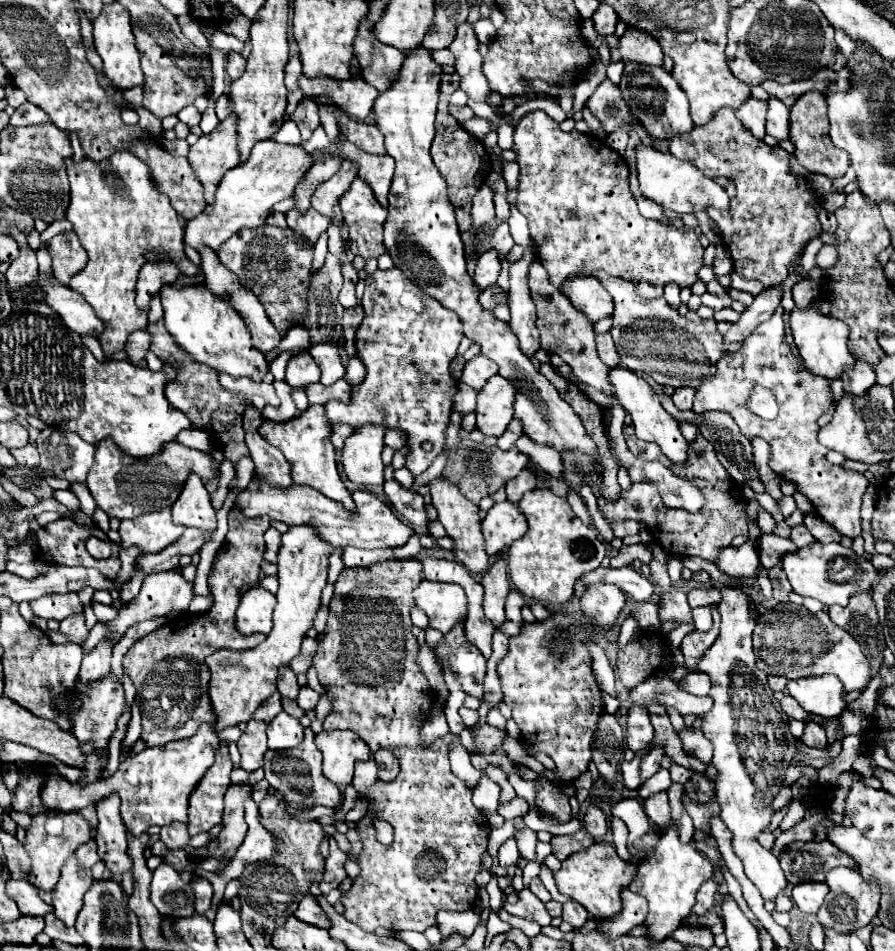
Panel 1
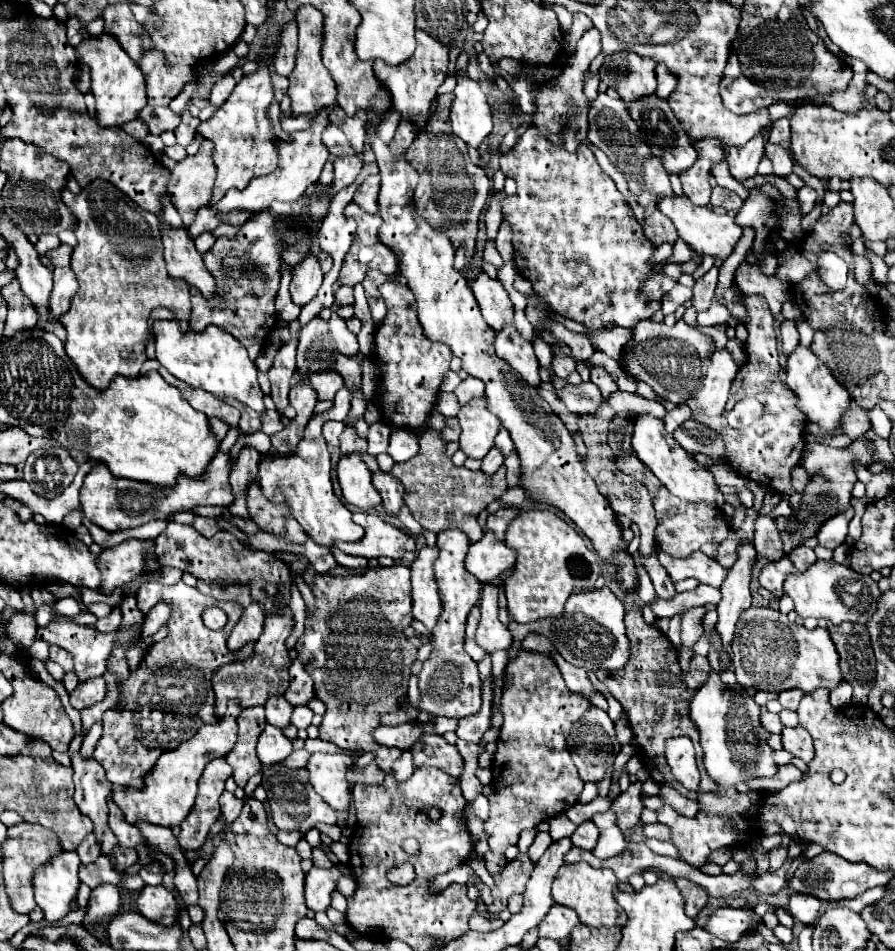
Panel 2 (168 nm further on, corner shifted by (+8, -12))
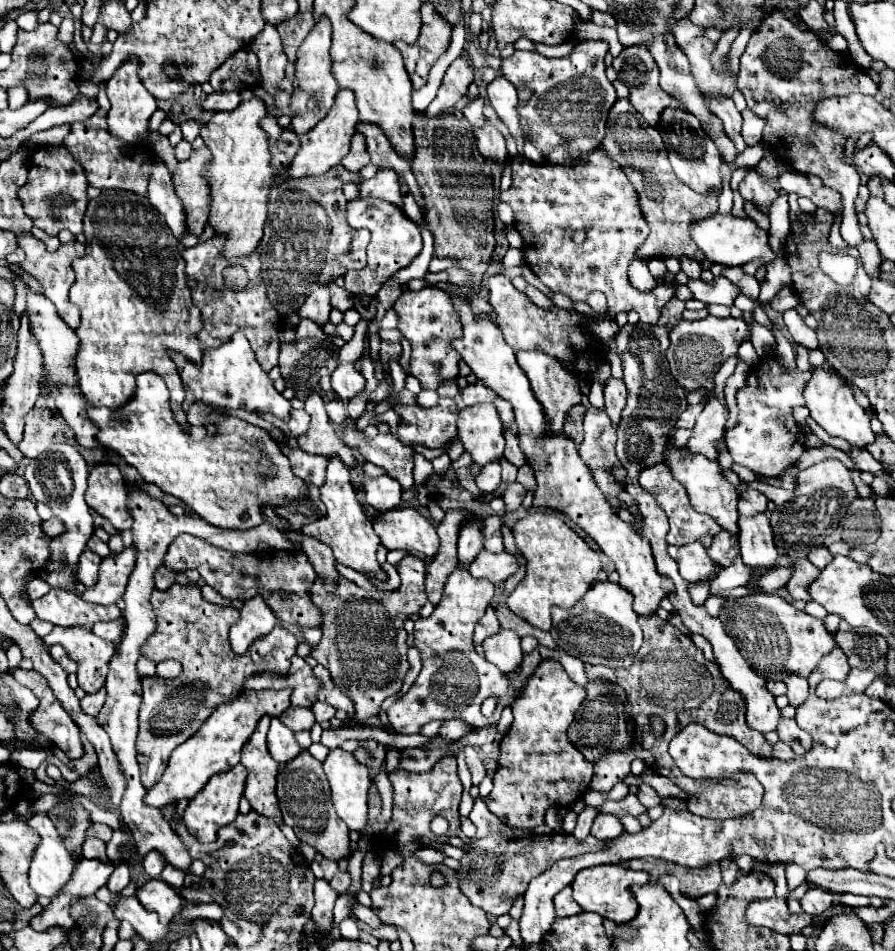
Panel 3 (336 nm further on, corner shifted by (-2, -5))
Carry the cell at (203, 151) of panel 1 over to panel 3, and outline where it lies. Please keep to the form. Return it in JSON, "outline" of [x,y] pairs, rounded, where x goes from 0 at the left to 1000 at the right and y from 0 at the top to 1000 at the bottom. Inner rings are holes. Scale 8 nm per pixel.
{"outline":[[[222,155],[213,161],[209,169],[202,169],[193,182],[196,203],[204,213],[207,237],[213,247],[225,247],[231,237],[231,220],[236,213],[234,195],[227,188],[227,178],[236,163],[229,155]]]}

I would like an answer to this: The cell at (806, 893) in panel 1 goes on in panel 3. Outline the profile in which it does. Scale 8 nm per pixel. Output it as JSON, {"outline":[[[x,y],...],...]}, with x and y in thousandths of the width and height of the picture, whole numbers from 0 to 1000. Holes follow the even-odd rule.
{"outline":[[[906,935],[904,939],[899,939],[897,945],[895,945],[897,958],[904,960],[906,964],[917,962],[917,960],[928,952],[928,945],[922,943],[922,941],[924,941],[924,939],[920,939],[920,937],[915,937],[915,935]]]}

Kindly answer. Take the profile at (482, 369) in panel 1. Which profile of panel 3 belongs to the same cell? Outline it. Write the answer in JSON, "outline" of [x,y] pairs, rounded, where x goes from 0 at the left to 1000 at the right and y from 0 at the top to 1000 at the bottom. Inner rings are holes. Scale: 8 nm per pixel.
{"outline":[[[533,401],[531,405],[522,405],[517,411],[515,411],[515,417],[517,417],[517,424],[522,428],[528,428],[528,426],[535,426],[535,424],[551,424],[551,420],[555,417],[553,411],[544,409],[537,401]]]}

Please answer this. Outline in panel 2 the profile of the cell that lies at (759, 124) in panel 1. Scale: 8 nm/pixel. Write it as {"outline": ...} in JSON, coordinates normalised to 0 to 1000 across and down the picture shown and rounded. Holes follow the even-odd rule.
{"outline":[[[850,137],[845,144],[841,144],[828,155],[808,151],[817,185],[823,187],[823,189],[844,185],[846,175],[848,175],[848,170],[853,166],[853,156],[855,156],[855,137]]]}

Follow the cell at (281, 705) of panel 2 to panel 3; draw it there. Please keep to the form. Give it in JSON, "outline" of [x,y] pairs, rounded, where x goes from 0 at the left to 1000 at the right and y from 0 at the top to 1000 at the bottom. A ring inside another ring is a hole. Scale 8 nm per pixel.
{"outline":[[[323,743],[312,756],[325,769],[343,769],[343,767],[347,767],[352,762],[350,748],[347,746],[339,746],[339,743]]]}

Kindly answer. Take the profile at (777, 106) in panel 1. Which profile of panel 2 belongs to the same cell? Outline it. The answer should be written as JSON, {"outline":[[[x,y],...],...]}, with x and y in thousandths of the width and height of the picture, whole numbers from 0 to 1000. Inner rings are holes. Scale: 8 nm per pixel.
{"outline":[[[857,149],[855,162],[857,162],[857,164],[861,166],[861,170],[864,170],[864,183],[866,183],[866,185],[877,187],[879,183],[884,183],[884,179],[886,179],[886,168],[884,168],[882,158],[877,158],[877,156],[870,154],[870,151]]]}

